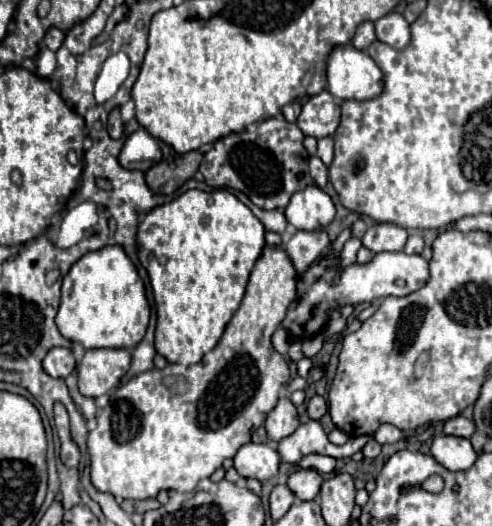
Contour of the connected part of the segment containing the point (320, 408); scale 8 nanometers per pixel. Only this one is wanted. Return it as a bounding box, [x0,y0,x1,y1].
[308,395,328,419]

